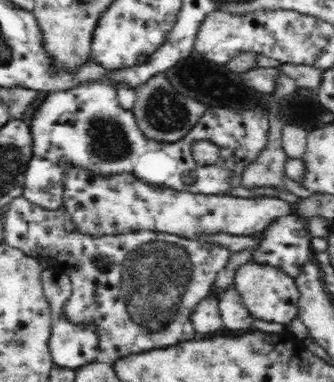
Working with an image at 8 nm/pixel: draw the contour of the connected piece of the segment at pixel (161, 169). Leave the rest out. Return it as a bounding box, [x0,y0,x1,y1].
[22,79,269,210]

